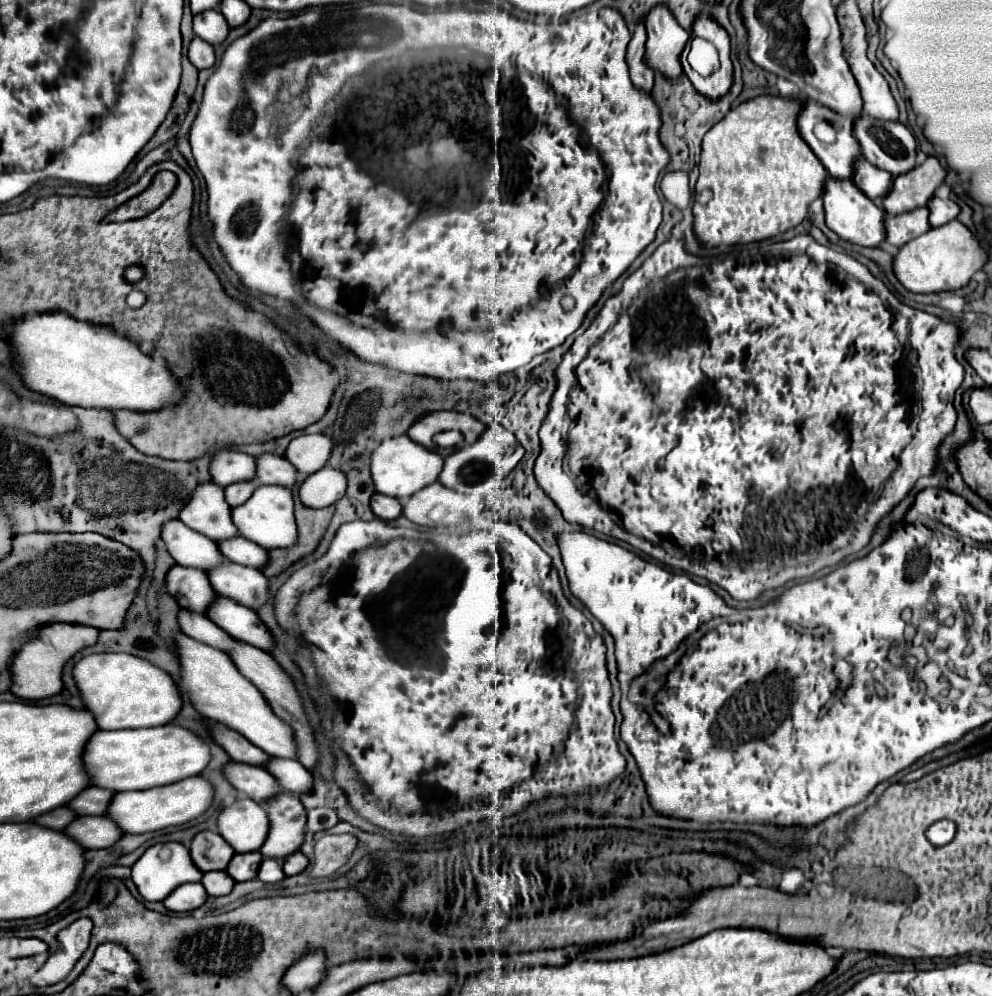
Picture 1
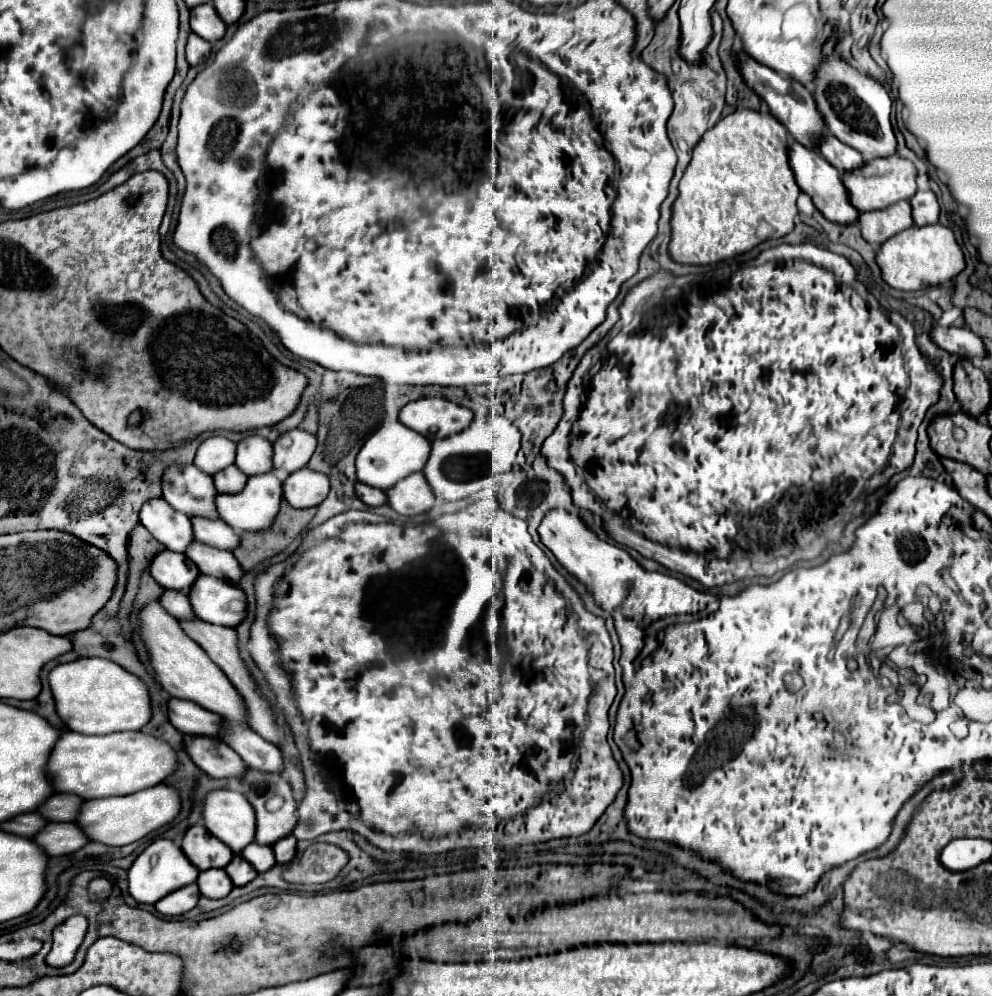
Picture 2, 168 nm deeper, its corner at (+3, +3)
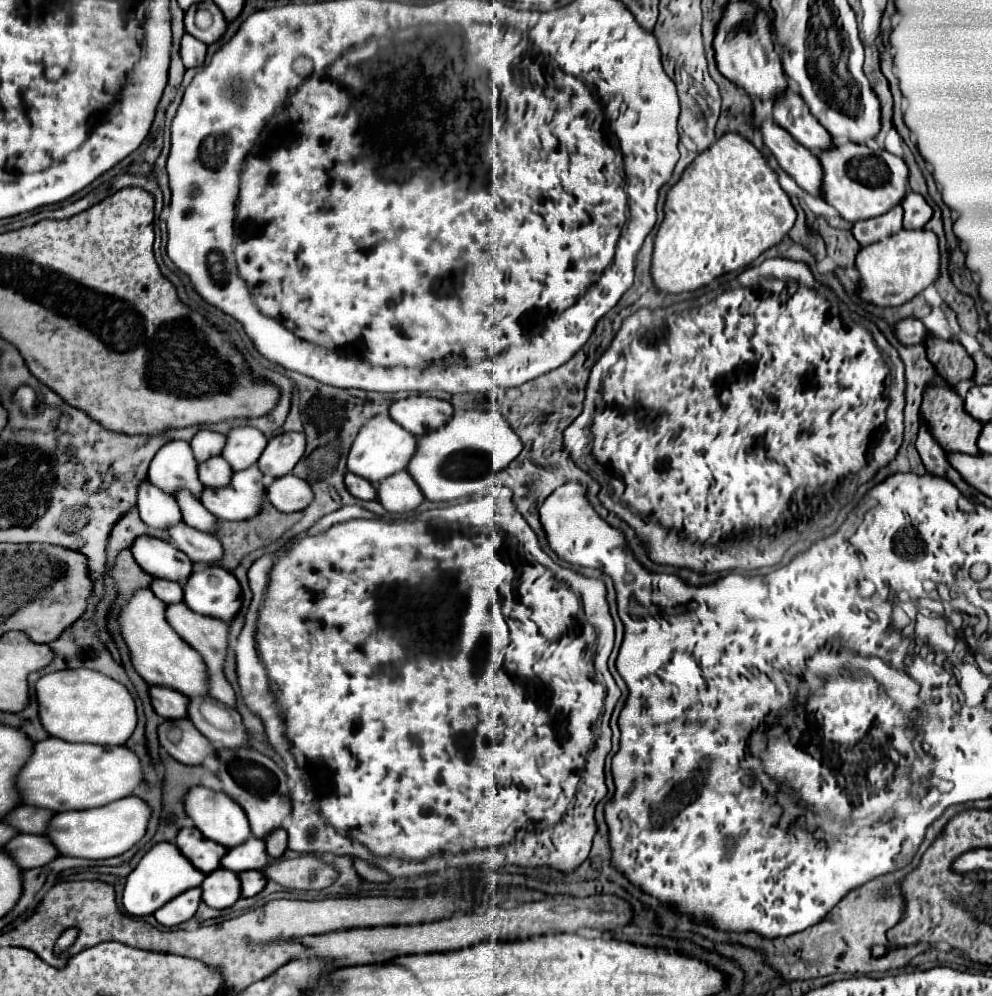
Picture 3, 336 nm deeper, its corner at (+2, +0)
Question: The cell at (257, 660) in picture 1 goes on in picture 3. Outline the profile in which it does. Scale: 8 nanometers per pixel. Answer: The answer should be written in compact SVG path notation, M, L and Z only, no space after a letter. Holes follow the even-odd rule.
M177 602L177 604L169 604L165 610L165 618L171 624L171 628L191 646L195 648L205 666L207 666L207 682L209 682L209 696L227 702L227 706L235 706L235 692L231 688L231 684L225 680L223 676L223 660L225 660L225 652L227 652L227 624L223 620L211 618L211 616L203 616L203 614L195 614L191 608L187 608L185 602Z

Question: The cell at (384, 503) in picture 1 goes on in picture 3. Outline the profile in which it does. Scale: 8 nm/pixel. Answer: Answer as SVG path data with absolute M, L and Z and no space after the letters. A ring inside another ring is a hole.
M347 472L345 474L345 486L347 490L355 496L355 498L361 498L361 500L375 500L375 488L369 480L353 474L353 472Z

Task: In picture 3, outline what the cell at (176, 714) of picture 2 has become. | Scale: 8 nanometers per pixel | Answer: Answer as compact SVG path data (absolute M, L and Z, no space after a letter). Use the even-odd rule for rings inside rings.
M149 686L149 696L151 696L151 704L159 716L163 716L167 720L187 716L189 698L185 694L179 694L177 690L171 690L167 686Z

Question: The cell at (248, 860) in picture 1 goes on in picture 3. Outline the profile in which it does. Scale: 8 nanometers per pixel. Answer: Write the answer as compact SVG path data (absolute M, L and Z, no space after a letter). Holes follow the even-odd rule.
M259 870L243 872L243 874L239 874L239 878L241 878L241 882L243 882L243 896L245 896L245 898L257 896L257 894L265 888L265 884L267 884L265 874L259 872Z

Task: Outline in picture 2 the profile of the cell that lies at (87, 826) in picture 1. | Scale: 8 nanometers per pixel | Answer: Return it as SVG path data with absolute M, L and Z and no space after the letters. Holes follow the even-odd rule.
M72 821L72 823L48 823L34 837L34 841L40 847L44 847L44 851L50 857L58 857L76 853L78 849L90 843L90 837L82 831L82 827L76 821Z

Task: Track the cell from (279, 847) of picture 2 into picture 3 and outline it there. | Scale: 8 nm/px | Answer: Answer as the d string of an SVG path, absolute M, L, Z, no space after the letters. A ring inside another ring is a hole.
M277 828L271 834L267 834L267 838L263 838L263 842L265 842L267 854L271 858L281 858L283 852L287 850L287 832L283 828Z

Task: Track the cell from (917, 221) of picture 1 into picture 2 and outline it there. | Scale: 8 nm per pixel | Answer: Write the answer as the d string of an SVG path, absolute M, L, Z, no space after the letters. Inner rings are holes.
M896 203L894 207L886 207L886 211L868 211L860 215L860 227L862 237L872 245L878 247L896 233L910 229L914 225L912 221L912 205Z

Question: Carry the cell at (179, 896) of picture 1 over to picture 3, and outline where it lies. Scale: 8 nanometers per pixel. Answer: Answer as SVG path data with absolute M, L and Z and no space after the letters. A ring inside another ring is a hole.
M191 888L179 894L177 898L173 898L171 902L167 902L165 906L161 906L153 916L161 926L171 928L171 926L177 926L193 918L199 902L201 902L201 888Z

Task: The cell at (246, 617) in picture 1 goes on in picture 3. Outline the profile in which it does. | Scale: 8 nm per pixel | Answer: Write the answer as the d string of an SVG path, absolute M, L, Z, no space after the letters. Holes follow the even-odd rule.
M219 564L193 572L183 584L183 600L199 614L229 622L241 608L241 588L233 572Z

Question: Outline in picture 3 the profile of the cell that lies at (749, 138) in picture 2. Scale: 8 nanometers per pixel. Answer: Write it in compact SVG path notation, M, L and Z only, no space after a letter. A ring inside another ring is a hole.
M731 132L719 138L715 146L699 154L689 164L681 180L669 190L663 212L665 218L655 236L653 260L649 270L655 290L663 294L695 292L727 272L751 266L767 248L781 242L781 238L791 230L797 216L789 202L789 196L779 186L777 176L767 164L765 156L743 136Z

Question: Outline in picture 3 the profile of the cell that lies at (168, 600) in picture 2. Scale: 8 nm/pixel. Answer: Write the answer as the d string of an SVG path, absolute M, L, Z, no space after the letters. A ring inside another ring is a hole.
M153 578L153 582L151 582L149 588L151 588L153 594L157 594L157 598L163 600L165 604L183 600L183 590L181 590L181 584L179 584L179 582L171 582L171 580L165 580L165 578Z

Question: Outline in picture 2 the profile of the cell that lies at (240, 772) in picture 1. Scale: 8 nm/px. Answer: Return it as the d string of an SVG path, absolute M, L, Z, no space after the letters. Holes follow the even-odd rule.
M194 737L186 747L192 761L214 779L240 779L246 773L246 763L224 741L210 737Z

